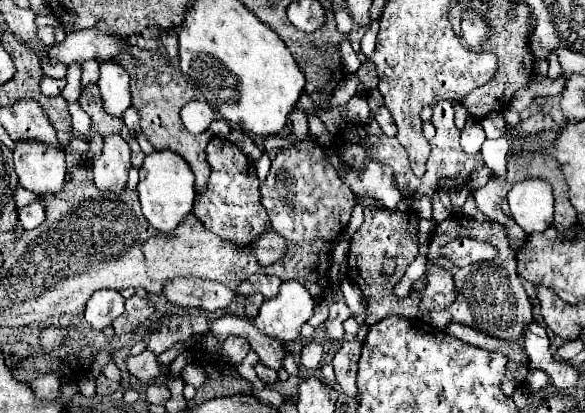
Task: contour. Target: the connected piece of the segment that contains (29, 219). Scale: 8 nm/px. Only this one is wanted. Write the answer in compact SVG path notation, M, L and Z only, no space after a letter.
M42 200L32 202L24 208L20 208L20 212L18 212L18 220L24 226L24 230L32 230L32 228L40 226L44 222L44 216L46 214L44 214L44 202Z

